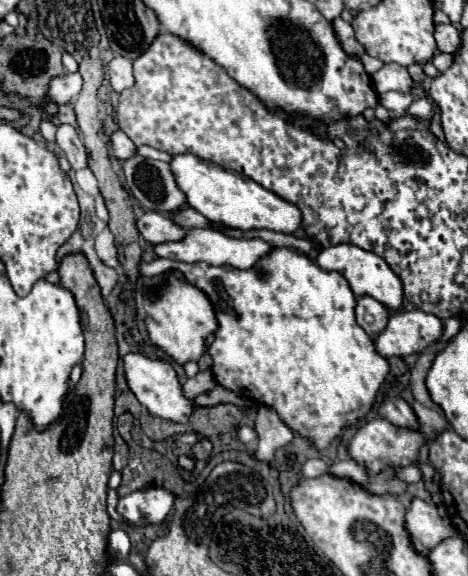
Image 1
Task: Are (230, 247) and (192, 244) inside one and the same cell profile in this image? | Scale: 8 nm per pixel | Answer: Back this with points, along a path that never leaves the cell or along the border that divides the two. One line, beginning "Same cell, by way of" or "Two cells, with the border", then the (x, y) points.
Same cell, by way of (196, 236)

